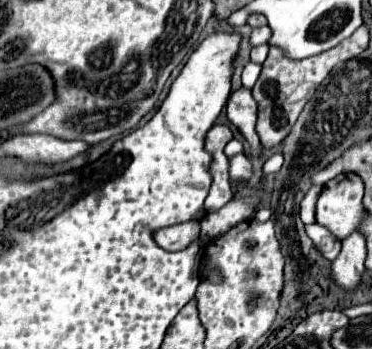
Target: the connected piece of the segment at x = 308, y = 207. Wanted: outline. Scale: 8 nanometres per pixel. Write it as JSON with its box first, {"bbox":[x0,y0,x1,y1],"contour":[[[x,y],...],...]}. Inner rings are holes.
{"bbox":[301,186,321,224],"contour":[[[313,186],[307,192],[307,196],[303,198],[303,202],[301,202],[301,220],[305,224],[313,224],[315,222],[315,202],[317,202],[319,194],[321,194],[321,188]]]}

